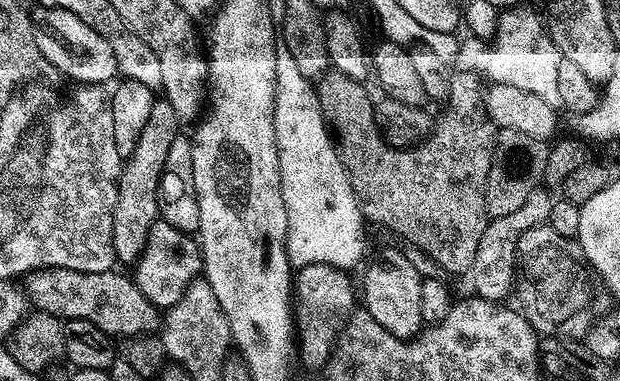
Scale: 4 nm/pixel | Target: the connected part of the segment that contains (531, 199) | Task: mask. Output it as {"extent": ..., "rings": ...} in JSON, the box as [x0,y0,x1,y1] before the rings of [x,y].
{"extent":[471,187,554,303],"rings":[[[538,187],[527,195],[527,203],[519,207],[519,211],[511,211],[511,215],[503,215],[490,220],[489,226],[483,231],[483,239],[479,239],[479,251],[475,251],[475,263],[471,270],[473,277],[472,292],[478,297],[494,303],[504,302],[505,296],[512,294],[515,282],[519,276],[519,258],[517,256],[517,244],[527,231],[544,225],[551,215],[551,207],[554,198],[549,197],[545,187]]]}

